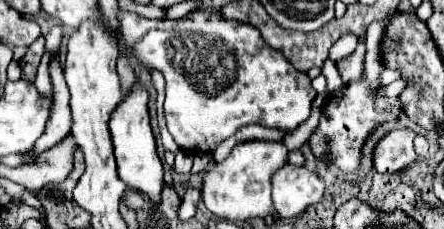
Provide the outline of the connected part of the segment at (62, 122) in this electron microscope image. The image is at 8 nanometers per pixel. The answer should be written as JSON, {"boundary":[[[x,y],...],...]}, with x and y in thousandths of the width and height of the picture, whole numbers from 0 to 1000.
{"boundary":[[[135,223],[126,231],[126,249],[113,275],[113,345],[122,371],[122,485],[113,502],[113,528],[104,546],[99,590],[86,607],[86,633],[61,664],[61,677],[77,668],[95,668],[113,642],[122,642],[135,607],[158,590],[158,555],[162,555],[162,511],[158,511],[158,406],[153,406],[153,371],[140,319],[140,284],[135,284]]]}

